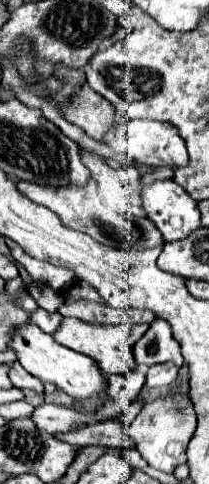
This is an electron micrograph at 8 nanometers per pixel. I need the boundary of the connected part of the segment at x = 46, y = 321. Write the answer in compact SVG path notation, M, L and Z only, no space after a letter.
M41 307L35 313L31 313L31 317L29 317L29 323L39 323L41 331L47 331L47 333L53 333L57 329L59 321L61 321L59 313L49 313Z

